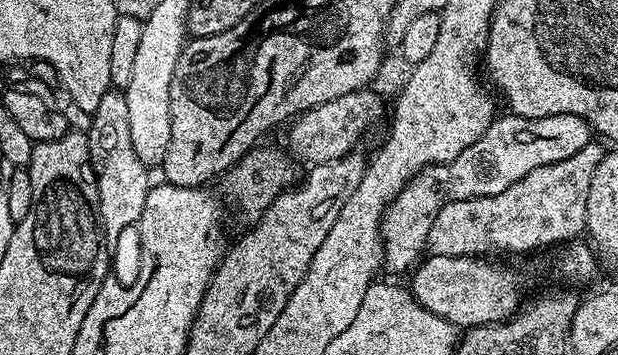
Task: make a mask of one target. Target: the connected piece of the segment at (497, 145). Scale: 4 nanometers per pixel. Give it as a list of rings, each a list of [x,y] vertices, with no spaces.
[[[561,114],[543,118],[505,117],[495,117],[494,123],[486,129],[484,136],[480,136],[476,144],[468,144],[468,148],[464,148],[464,152],[460,152],[456,160],[427,166],[426,169],[421,170],[390,201],[390,207],[386,209],[386,215],[382,217],[382,261],[387,271],[390,269],[394,274],[404,273],[405,275],[423,257],[428,232],[432,229],[436,216],[440,216],[440,208],[469,198],[496,196],[496,192],[504,192],[504,188],[512,188],[516,180],[524,180],[528,172],[536,172],[536,168],[544,164],[556,164],[560,160],[568,160],[568,156],[576,156],[576,152],[580,152],[580,148],[584,148],[592,140],[590,125],[580,116]]]

